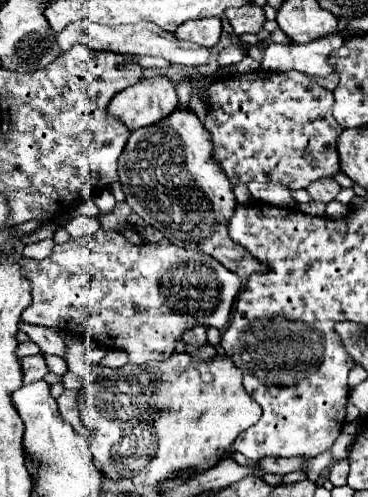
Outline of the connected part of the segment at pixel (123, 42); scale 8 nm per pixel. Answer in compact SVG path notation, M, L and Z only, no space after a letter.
M78 20L70 26L66 26L62 32L56 34L58 44L62 50L72 48L76 42L84 44L92 50L110 50L110 52L122 52L122 54L138 54L138 56L162 56L170 60L172 64L182 64L182 66L200 66L208 62L210 52L198 44L192 42L182 42L178 40L172 32L164 32L152 22L138 22L138 24L126 24L118 28L94 24L90 20Z

